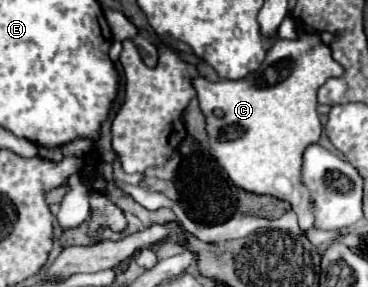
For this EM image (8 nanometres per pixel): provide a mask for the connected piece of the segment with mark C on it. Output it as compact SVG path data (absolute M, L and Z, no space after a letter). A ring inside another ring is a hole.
M300 27L296 39L278 39L264 63L260 65L260 71L256 69L252 75L240 81L208 81L204 77L194 79L194 87L198 91L200 107L206 115L206 131L210 137L210 151L212 157L218 161L218 165L228 173L230 181L250 193L268 193L276 199L288 201L292 209L300 215L302 229L312 229L314 223L306 221L312 217L308 211L310 191L302 183L302 155L308 145L314 145L320 141L322 135L322 123L316 113L316 93L330 77L342 77L344 67L338 65L332 57L332 49L320 39L320 35L312 27Z

